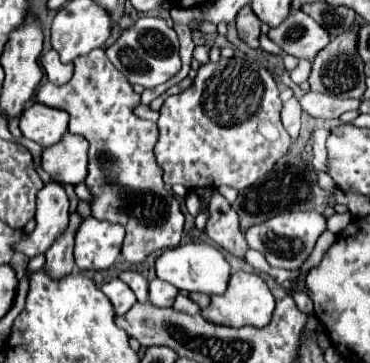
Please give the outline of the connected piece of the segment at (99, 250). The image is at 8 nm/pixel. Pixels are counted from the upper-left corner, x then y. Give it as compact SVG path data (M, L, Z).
M93 216L85 218L75 236L75 264L79 270L107 270L121 254L125 230Z

